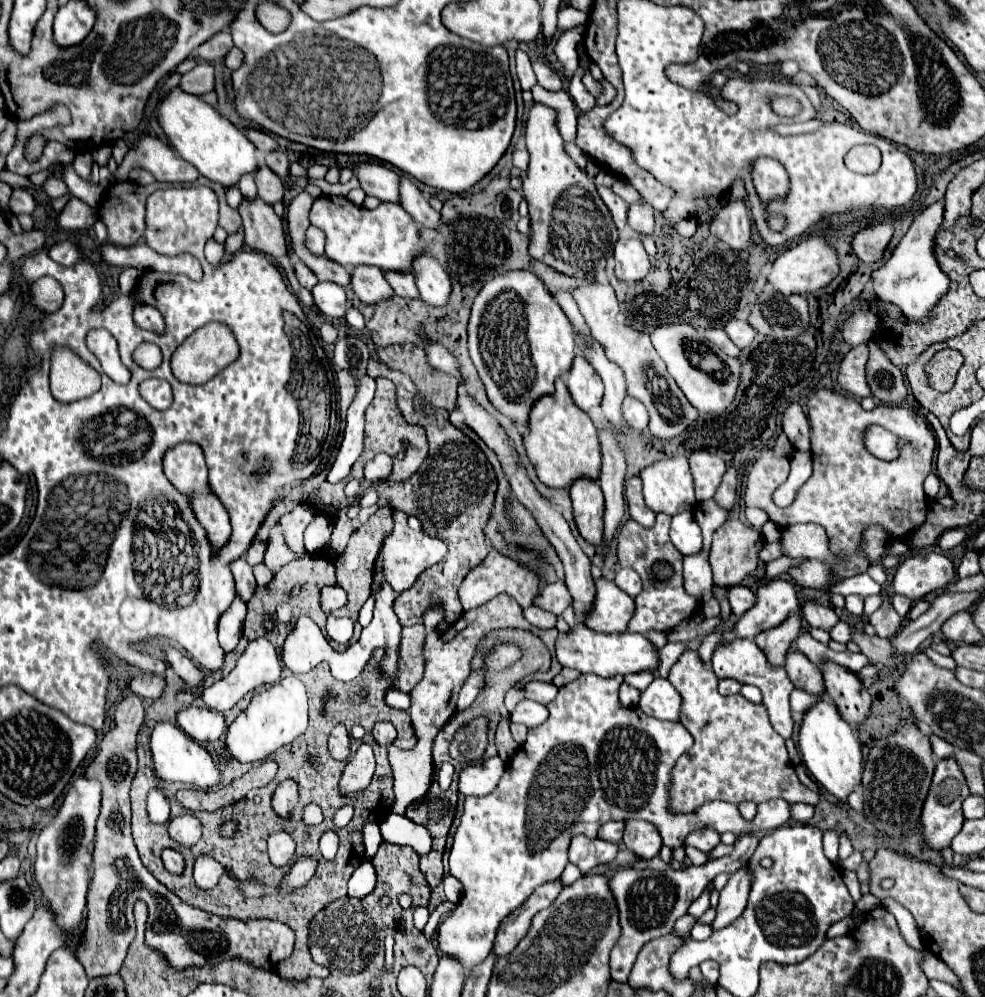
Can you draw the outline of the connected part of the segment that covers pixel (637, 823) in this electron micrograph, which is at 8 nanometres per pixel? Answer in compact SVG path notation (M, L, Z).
M625 820L625 846L639 858L653 858L661 848L661 836L653 824L645 820Z

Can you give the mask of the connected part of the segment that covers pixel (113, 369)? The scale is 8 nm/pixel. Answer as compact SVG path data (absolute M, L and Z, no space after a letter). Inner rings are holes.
M93 329L87 334L86 342L89 350L101 360L103 372L111 380L119 384L127 384L131 380L131 372L121 364L117 341L109 331Z

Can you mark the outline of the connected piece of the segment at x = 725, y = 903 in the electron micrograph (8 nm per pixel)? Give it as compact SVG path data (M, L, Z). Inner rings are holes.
M743 864L737 872L731 874L727 886L719 892L719 904L717 904L717 918L713 920L713 930L725 928L731 924L741 912L745 910L747 898L749 898L749 866Z

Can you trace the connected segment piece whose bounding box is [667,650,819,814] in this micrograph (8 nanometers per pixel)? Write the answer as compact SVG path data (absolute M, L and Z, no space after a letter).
M685 650L667 678L683 698L681 722L695 740L691 750L685 752L671 770L669 810L673 814L695 812L699 804L711 800L731 804L751 800L761 804L771 798L783 798L791 804L803 802L817 806L819 794L799 782L787 756L785 740L771 726L763 702L753 704L741 694L721 696L717 692L717 676L703 664L695 650Z

